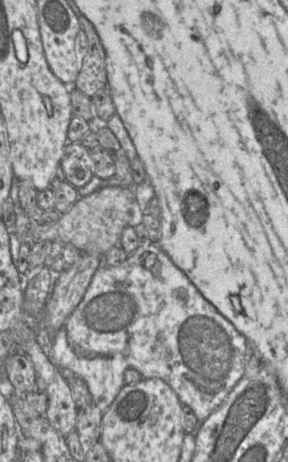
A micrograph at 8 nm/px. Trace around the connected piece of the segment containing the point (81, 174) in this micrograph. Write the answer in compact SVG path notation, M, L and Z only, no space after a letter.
M80 142L66 144L59 166L62 168L66 182L79 189L94 176L89 149Z

